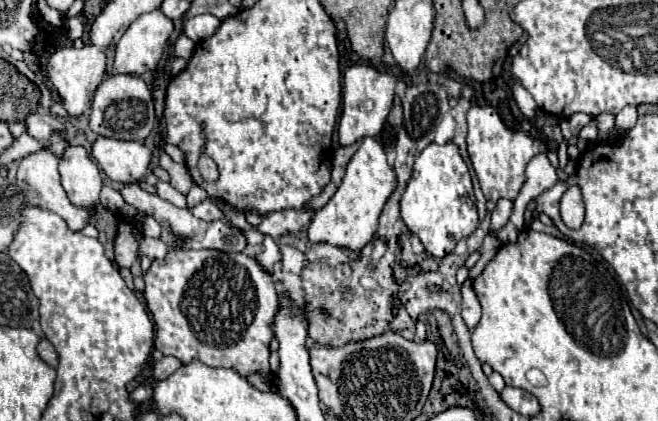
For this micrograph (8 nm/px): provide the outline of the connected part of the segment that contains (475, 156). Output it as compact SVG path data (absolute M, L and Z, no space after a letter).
M489 104L473 105L467 112L467 124L469 124L467 150L485 198L493 202L497 202L499 198L515 200L517 194L521 192L521 184L525 182L527 164L535 154L541 152L541 142L533 140L525 130L511 132L511 129L503 124L499 112Z

